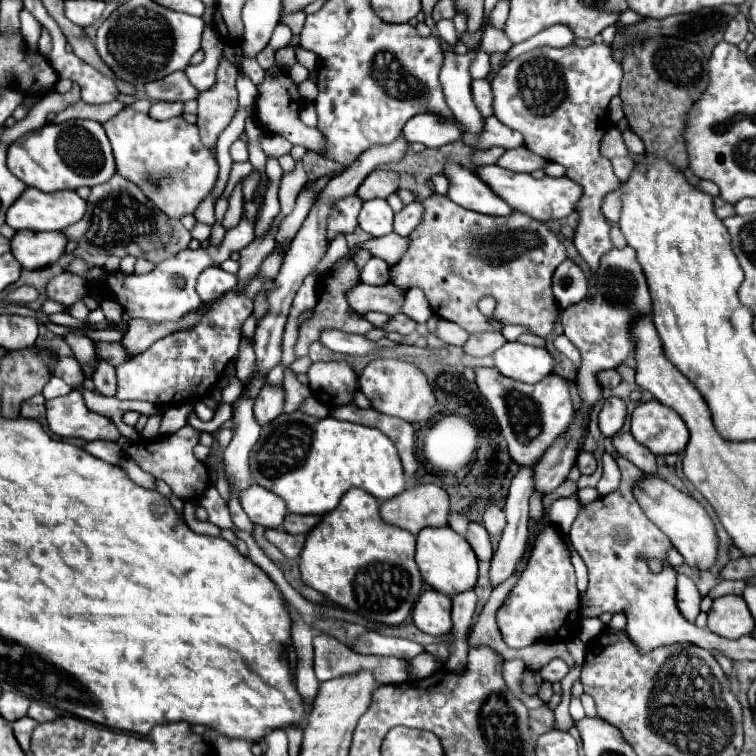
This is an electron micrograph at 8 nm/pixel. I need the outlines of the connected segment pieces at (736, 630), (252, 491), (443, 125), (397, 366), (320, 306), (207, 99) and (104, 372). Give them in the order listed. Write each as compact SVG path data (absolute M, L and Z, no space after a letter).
M723 595L713 601L707 617L707 627L725 639L739 639L755 629L755 619L743 597Z
M251 485L243 493L239 493L239 501L247 517L261 527L277 529L287 515L287 507L283 505L283 501L279 501L279 497L259 485Z
M421 113L411 117L405 123L401 133L405 135L409 143L423 143L425 147L437 149L457 141L461 135L461 129L455 121L443 121L441 117L435 117L433 113Z
M375 359L371 361L359 377L361 393L371 401L371 407L379 413L399 417L409 423L425 421L431 417L431 407L435 405L435 395L427 377L409 361L399 359Z
M349 257L343 265L339 267L331 267L323 277L321 277L321 285L317 285L317 291L319 291L319 301L313 309L313 315L309 319L305 319L299 327L299 339L297 339L297 345L295 345L295 355L297 357L303 357L307 355L307 349L313 341L319 341L321 337L321 331L323 329L339 329L339 331L345 331L345 333L357 333L357 335L365 335L367 331L373 329L373 325L363 317L363 315L355 315L351 311L351 305L347 301L347 291L353 289L355 285L361 283L361 277L359 277L359 269L355 265L355 259Z
M221 55L215 85L211 89L199 93L197 127L201 133L201 141L209 147L213 147L217 143L219 133L231 123L231 119L235 115L237 75L239 75L239 67L235 67L225 55Z
M101 361L99 369L93 373L93 383L101 395L113 397L115 395L115 367Z

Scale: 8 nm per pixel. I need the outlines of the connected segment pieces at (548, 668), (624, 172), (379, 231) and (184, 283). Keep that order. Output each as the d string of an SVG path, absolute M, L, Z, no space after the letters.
M553 659L553 661L549 661L539 673L541 673L541 677L543 677L545 681L557 683L557 681L561 681L561 679L569 673L569 665L567 665L563 659Z
M617 157L611 161L613 163L613 169L615 169L615 175L619 177L619 181L627 181L627 177L633 173L635 169L635 163L629 159L629 157Z
M371 199L363 203L359 213L359 227L371 237L385 237L393 231L393 211L385 199Z
M241 219L239 225L231 231L227 231L223 243L215 249L183 249L179 251L175 257L155 265L153 271L145 273L145 275L125 275L125 273L107 273L105 281L99 283L99 291L107 297L117 299L123 309L129 313L129 317L139 317L139 319L147 319L147 321L177 321L179 317L183 317L187 311L197 309L201 305L201 299L195 291L195 283L197 277L201 275L203 269L211 267L211 263L223 263L227 259L227 249L235 249L241 251L243 247L247 247L251 241L255 239L255 229L253 229L253 221L249 219Z

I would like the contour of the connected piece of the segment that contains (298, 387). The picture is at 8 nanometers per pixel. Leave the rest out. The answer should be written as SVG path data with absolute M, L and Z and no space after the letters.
M285 367L285 377L283 377L283 383L285 383L285 391L287 391L287 405L285 405L285 413L291 413L291 411L297 411L297 407L301 405L301 401L305 397L309 397L309 387L307 385L301 385L295 377L295 373L291 371L291 367Z

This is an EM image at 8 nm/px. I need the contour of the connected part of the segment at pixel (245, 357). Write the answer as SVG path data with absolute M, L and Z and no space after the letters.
M243 337L239 349L241 349L241 353L239 353L239 361L237 361L237 377L241 381L247 381L255 369L255 353L251 349L251 337Z

